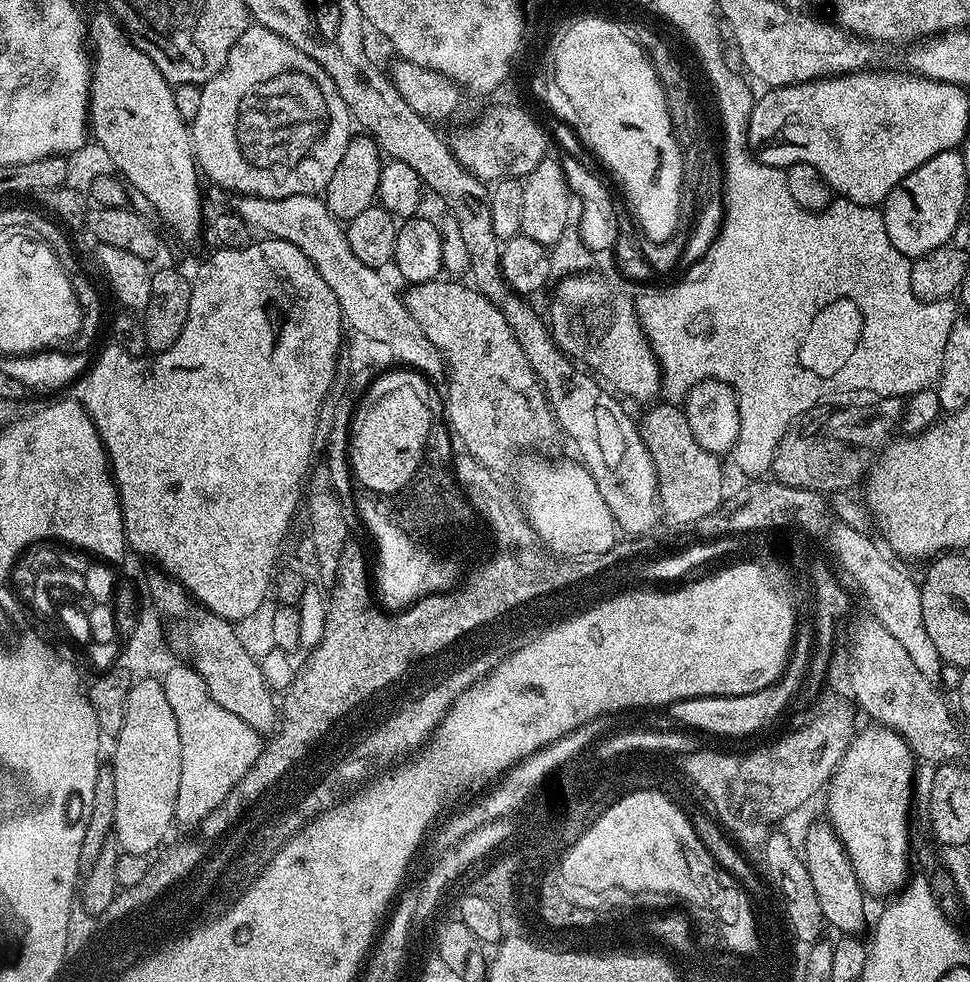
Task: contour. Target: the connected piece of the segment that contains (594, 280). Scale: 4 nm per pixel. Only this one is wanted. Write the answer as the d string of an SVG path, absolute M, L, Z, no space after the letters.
M571 275L557 283L560 285L552 300L550 319L552 339L566 355L591 370L601 381L612 380L611 387L621 397L651 401L651 396L661 391L662 373L636 316L633 297L607 284L602 277L590 275Z

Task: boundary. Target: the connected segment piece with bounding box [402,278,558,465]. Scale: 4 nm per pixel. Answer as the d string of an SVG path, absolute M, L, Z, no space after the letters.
M437 278L413 284L403 293L406 310L415 313L415 322L422 326L422 334L444 359L448 398L453 423L472 452L488 465L505 465L513 452L529 454L535 448L544 448L558 436L556 417L544 396L544 386L534 374L518 338L510 330L506 318L471 283L459 284L456 278Z

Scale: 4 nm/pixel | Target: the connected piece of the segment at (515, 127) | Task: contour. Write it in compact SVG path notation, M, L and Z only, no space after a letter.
M493 105L489 109L476 124L451 137L451 150L462 167L487 183L523 179L539 162L547 159L550 141L540 134L540 130L522 113L519 105Z

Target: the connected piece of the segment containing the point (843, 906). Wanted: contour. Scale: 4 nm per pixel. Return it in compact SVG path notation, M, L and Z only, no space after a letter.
M821 822L809 826L804 836L804 848L802 844L802 855L804 864L810 870L810 882L814 882L814 891L818 893L818 903L822 905L825 925L832 927L833 924L844 936L863 933L864 923L868 920L864 913L866 893L831 824Z

